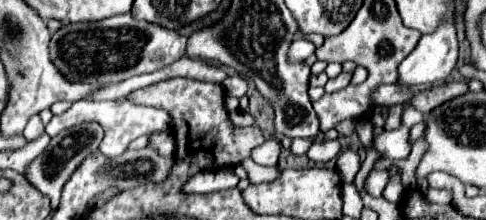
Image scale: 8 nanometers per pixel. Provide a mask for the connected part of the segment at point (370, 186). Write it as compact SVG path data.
M372 170L365 179L364 185L367 192L373 197L382 197L382 192L388 183L387 170Z

